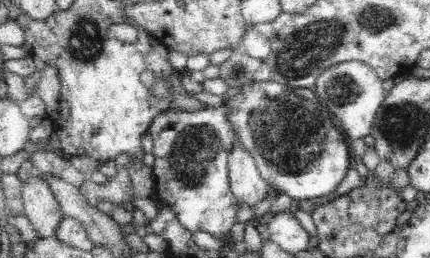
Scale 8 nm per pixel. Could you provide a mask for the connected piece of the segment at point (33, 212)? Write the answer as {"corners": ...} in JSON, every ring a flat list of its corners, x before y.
{"corners":[[35,172,23,185,23,210,39,238,56,235,56,229,64,217,64,212,54,197,54,192,46,178]]}

